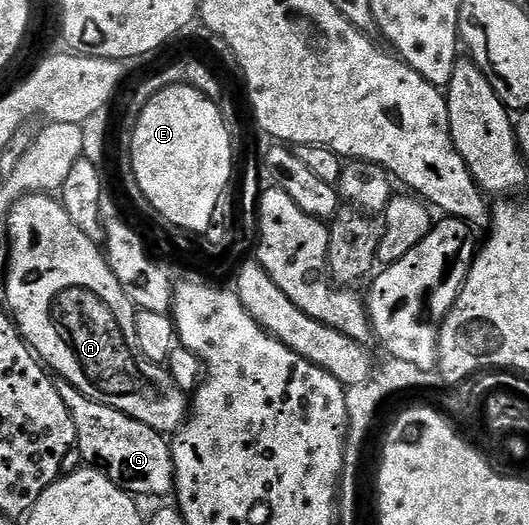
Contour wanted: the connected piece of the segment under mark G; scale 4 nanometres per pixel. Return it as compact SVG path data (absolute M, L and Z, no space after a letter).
M58 377L53 383L58 397L65 401L71 420L74 421L76 449L78 453L80 451L85 464L103 472L119 488L134 497L162 497L173 492L175 475L171 444L161 432L134 421L120 410L88 399L65 379Z

